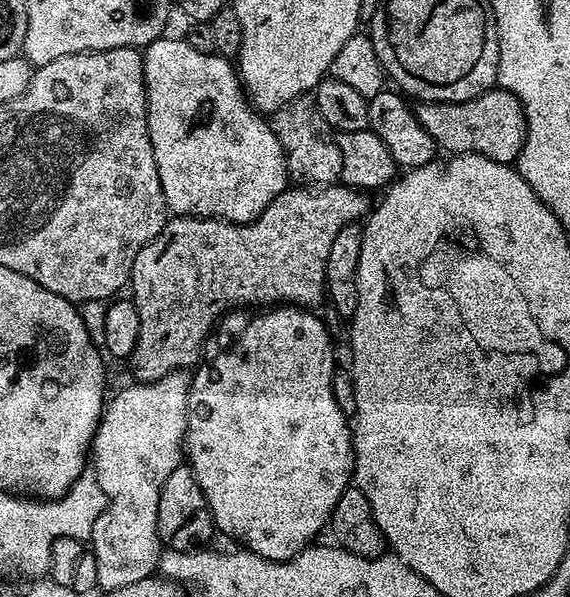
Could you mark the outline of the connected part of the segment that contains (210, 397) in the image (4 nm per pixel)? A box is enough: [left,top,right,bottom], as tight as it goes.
[186,307,354,561]

